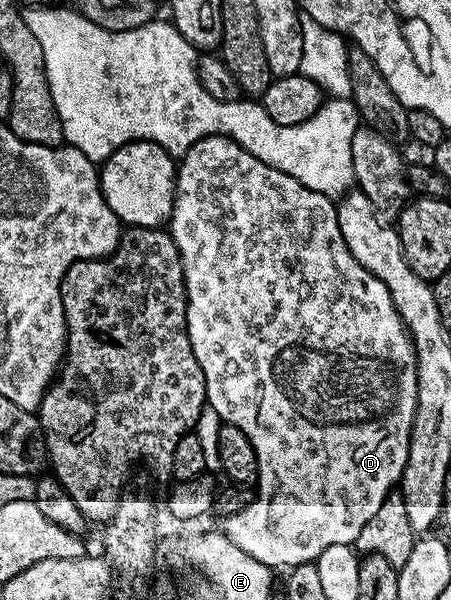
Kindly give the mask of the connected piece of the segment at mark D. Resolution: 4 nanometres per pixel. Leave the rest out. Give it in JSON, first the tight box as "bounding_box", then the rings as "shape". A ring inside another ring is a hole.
{"bounding_box":[169,139,417,569],"shape":[[[202,139],[178,160],[175,204],[169,230],[183,266],[183,284],[187,290],[187,336],[193,357],[197,357],[197,365],[201,365],[201,373],[205,373],[206,406],[212,407],[224,424],[241,429],[241,433],[249,437],[259,466],[259,492],[254,492],[251,504],[241,509],[241,513],[222,518],[222,534],[227,535],[241,553],[272,569],[290,569],[306,563],[319,552],[329,549],[329,545],[354,544],[361,529],[365,529],[365,521],[377,513],[381,501],[392,494],[394,487],[391,486],[394,483],[396,486],[403,478],[409,457],[411,426],[417,409],[415,347],[389,297],[389,289],[385,289],[385,285],[381,285],[381,281],[377,281],[377,277],[373,277],[373,273],[366,271],[355,260],[353,253],[349,253],[349,245],[345,245],[345,237],[341,237],[336,204],[328,196],[301,185],[301,181],[289,177],[289,173],[281,173],[281,169],[265,165],[265,161],[257,161],[253,153],[232,139]],[[265,375],[271,379],[275,389],[275,421],[257,421],[257,381],[263,381]]]}

